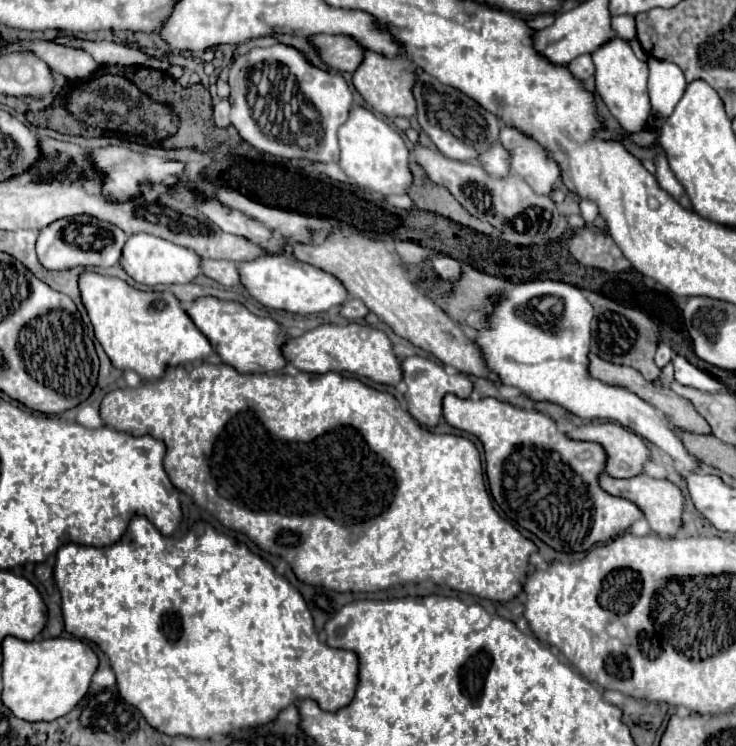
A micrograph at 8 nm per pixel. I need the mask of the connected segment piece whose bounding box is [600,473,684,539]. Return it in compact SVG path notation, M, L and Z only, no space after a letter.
M604 473L604 475L600 475L600 487L604 491L608 491L610 495L618 495L618 497L624 497L624 499L630 499L632 503L636 503L644 511L644 517L656 535L668 539L680 531L682 513L684 513L684 495L674 483L652 479L648 475L638 475L634 479L614 479L608 473Z

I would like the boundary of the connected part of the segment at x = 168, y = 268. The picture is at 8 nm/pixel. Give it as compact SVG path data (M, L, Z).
M136 233L130 235L122 257L120 257L120 267L138 283L142 285L160 285L160 283L190 283L198 273L200 273L200 257L186 249L178 247L176 243L170 243L166 239L146 235L146 233Z

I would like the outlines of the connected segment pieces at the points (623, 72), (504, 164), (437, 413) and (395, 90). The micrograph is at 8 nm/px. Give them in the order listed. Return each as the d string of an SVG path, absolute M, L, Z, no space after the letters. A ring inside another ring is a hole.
M614 39L606 45L602 45L598 51L592 53L594 65L596 65L596 91L602 97L602 101L606 103L606 107L610 109L610 113L620 121L622 129L630 135L630 139L640 145L640 147L658 147L658 137L660 131L648 125L650 113L652 113L652 105L650 105L650 97L648 97L648 63L640 61L634 51L630 49L630 45L622 39Z
M496 143L494 147L490 147L490 151L486 151L486 155L480 155L480 163L486 171L490 171L490 175L508 175L510 173L510 165L508 165L508 153L504 151L504 147L500 143Z
M418 355L406 357L402 361L402 371L404 371L404 383L408 385L408 391L406 391L408 411L424 427L436 427L438 421L442 419L442 399L444 399L444 395L452 393L456 397L468 399L472 395L472 389L474 389L468 377L458 375L458 373L450 373L440 363L430 361L426 357L418 357Z
M366 51L360 67L352 75L352 83L356 91L364 97L364 101L376 109L378 113L384 113L386 117L410 117L416 113L416 101L412 97L412 85L416 81L414 65L402 57L386 59L374 51Z

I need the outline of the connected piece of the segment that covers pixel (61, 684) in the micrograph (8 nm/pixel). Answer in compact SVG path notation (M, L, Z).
M6 637L2 643L2 701L18 717L30 723L56 721L68 715L86 695L92 675L98 669L96 653L80 639L40 639L20 641Z

